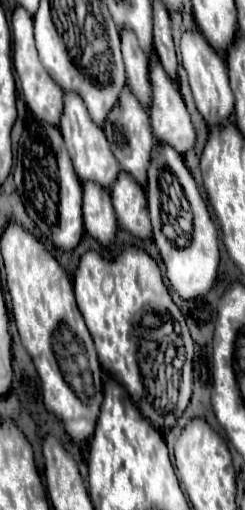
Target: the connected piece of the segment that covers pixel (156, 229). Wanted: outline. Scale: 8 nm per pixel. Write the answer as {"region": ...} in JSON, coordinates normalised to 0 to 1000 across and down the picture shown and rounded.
{"region":[[[653,284],[653,312],[678,320],[678,327],[694,331],[694,339],[735,355],[743,363],[743,375],[776,398],[776,414],[784,414],[784,441],[792,441],[792,453],[784,453],[784,476],[751,488],[706,488],[706,478],[661,457],[661,433],[657,433],[657,402],[653,402],[653,376],[641,357],[604,357],[596,363],[596,384],[608,425],[620,441],[620,469],[645,488],[669,520],[678,520],[678,543],[694,551],[694,559],[718,567],[718,575],[743,582],[743,586],[792,586],[792,582],[824,582],[865,567],[873,559],[873,547],[882,547],[882,535],[890,535],[890,516],[898,516],[898,488],[890,488],[890,453],[857,429],[857,418],[849,418],[849,406],[833,398],[833,390],[816,386],[816,375],[776,343],[776,335],[759,331],[751,316],[743,316],[743,304],[727,304],[702,288],[686,284]]]}

